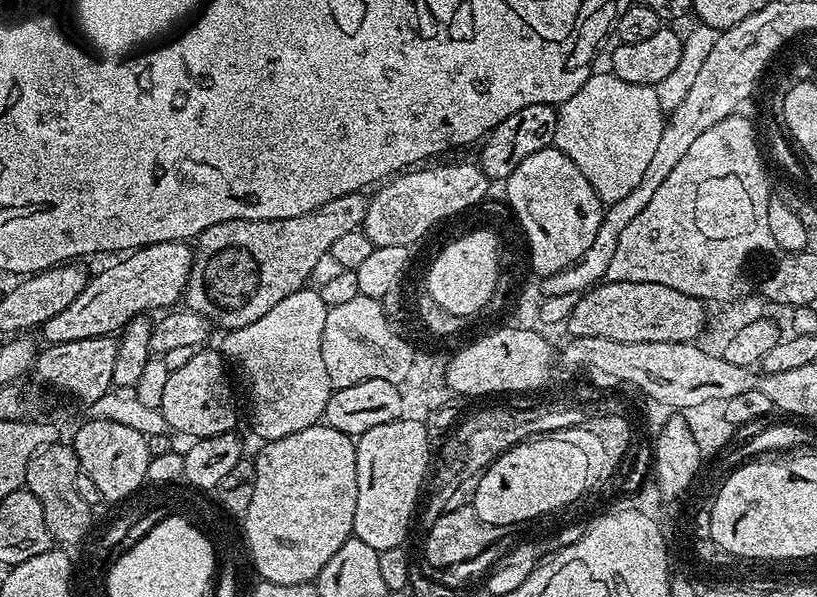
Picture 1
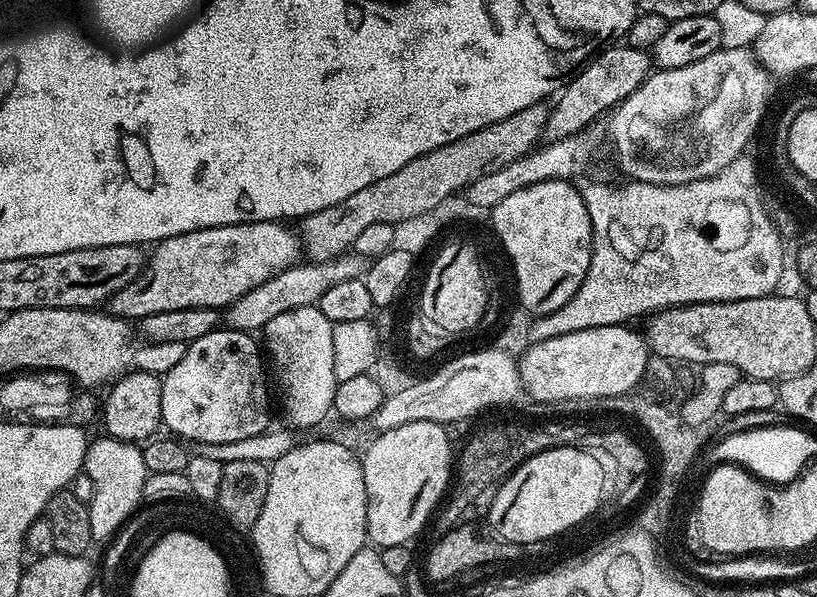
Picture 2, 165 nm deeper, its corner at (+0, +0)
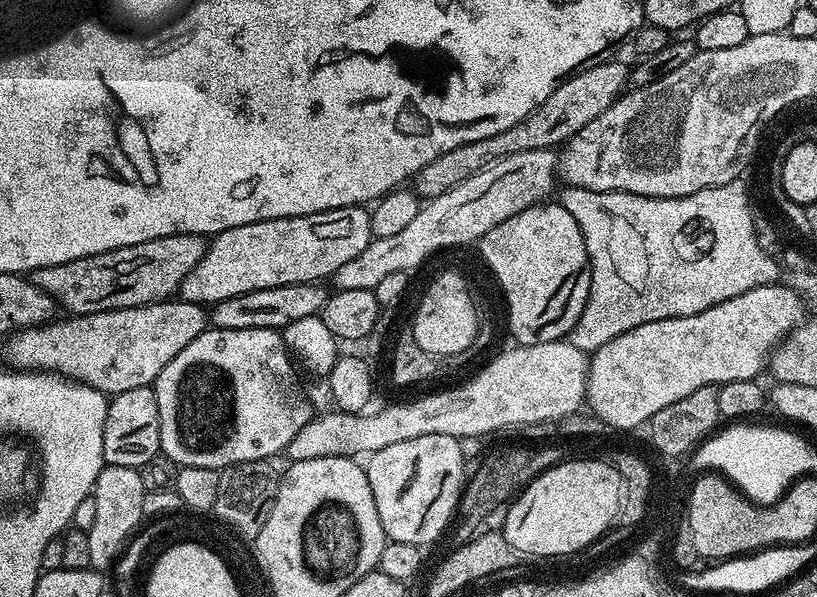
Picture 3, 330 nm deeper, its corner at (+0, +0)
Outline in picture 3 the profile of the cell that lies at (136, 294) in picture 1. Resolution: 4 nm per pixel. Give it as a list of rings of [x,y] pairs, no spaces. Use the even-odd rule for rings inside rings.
[[[364,206],[234,226],[211,237],[202,262],[186,274],[178,296],[186,302],[211,306],[226,298],[238,298],[238,294],[250,294],[250,290],[324,282],[338,266],[358,258],[372,239],[370,212]]]

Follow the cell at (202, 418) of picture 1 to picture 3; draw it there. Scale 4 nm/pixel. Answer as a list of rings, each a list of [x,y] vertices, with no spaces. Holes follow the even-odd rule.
[[[209,327],[186,350],[182,350],[175,356],[166,370],[158,374],[155,382],[156,397],[158,398],[158,418],[160,419],[160,451],[166,457],[173,460],[173,465],[181,468],[190,466],[202,466],[203,468],[229,468],[238,462],[254,462],[255,460],[266,460],[276,458],[276,455],[283,453],[288,447],[288,443],[302,430],[300,425],[300,404],[298,404],[298,394],[294,388],[294,374],[298,371],[294,363],[294,357],[284,345],[284,337],[275,328],[270,330],[222,330],[221,328]]]

